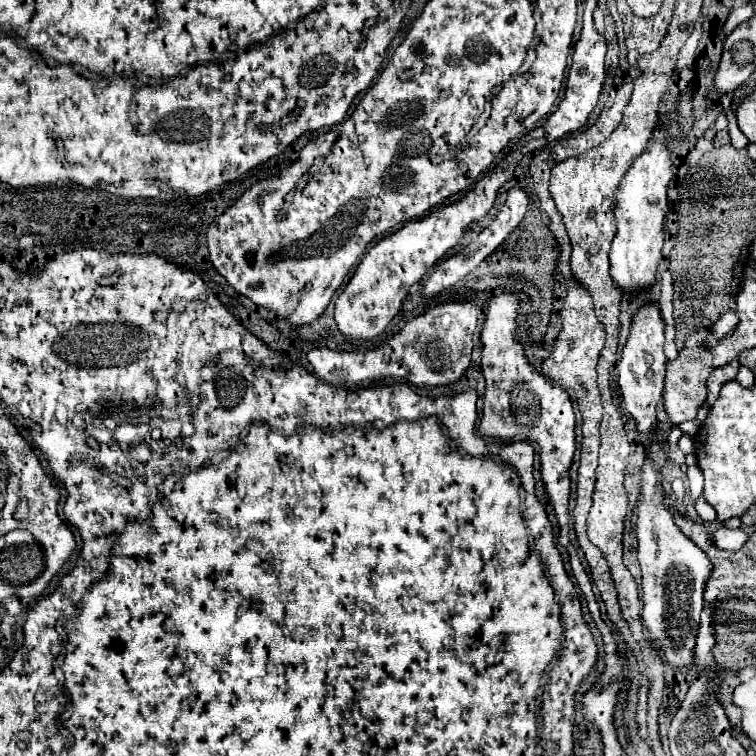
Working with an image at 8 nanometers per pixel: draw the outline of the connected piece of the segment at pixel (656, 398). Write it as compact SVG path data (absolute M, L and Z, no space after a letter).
M656 304L642 306L630 328L628 342L624 346L622 360L618 364L618 384L624 400L624 408L636 420L638 432L650 432L658 422L656 406L662 402L664 392L664 376L666 376L666 356L664 356L664 320Z

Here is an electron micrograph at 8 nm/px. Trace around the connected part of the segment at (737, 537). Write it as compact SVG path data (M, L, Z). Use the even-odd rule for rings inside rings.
M726 526L718 528L714 534L712 534L712 540L718 548L722 550L730 550L730 552L738 552L746 540L748 540L748 534L742 530L742 528L736 528L736 530L730 530Z

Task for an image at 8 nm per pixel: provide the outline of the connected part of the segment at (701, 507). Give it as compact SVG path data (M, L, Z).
M704 496L696 498L696 512L704 522L714 522L716 520L716 511L706 502Z

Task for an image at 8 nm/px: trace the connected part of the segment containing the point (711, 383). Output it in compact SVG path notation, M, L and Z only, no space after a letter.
M734 358L732 362L728 362L728 364L724 364L724 366L718 366L718 368L710 374L710 378L708 378L708 382L706 382L706 384L708 384L708 398L706 398L708 406L712 406L714 400L718 400L720 388L722 388L726 382L730 382L730 380L736 378L738 368L740 368L740 362Z

